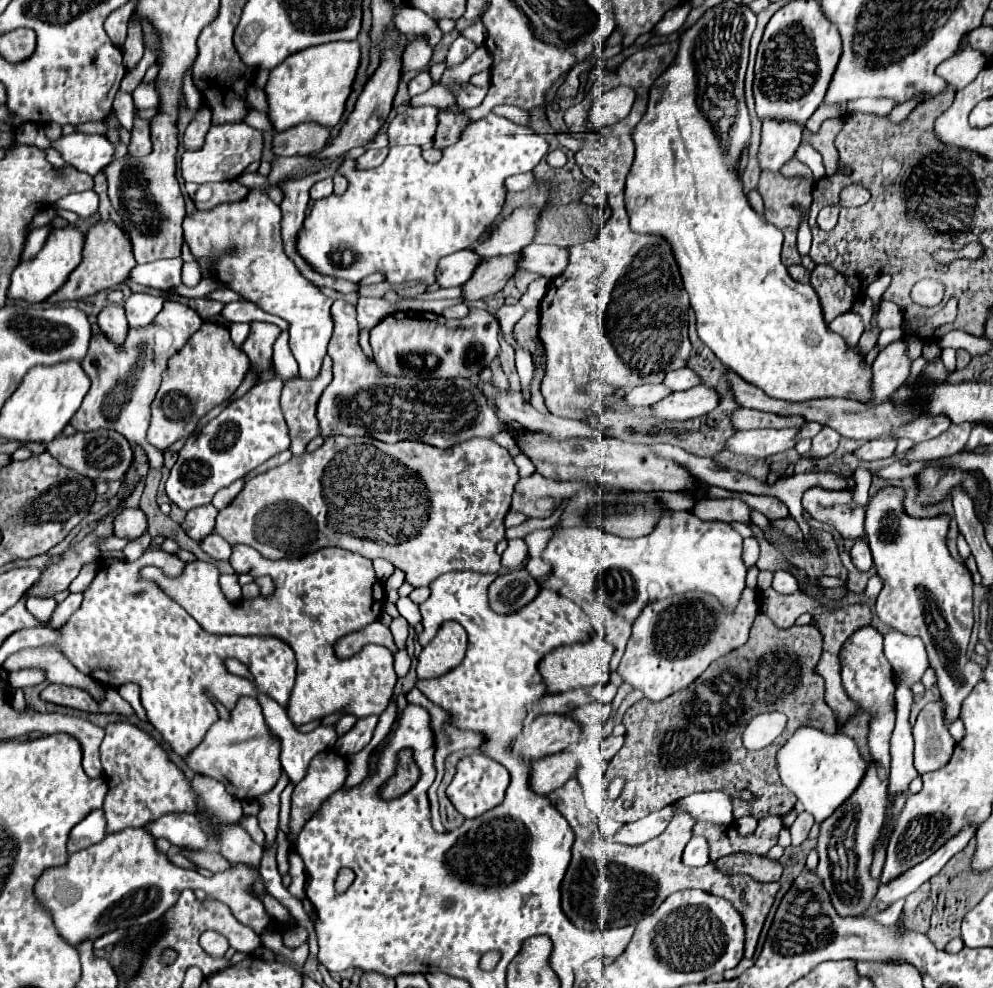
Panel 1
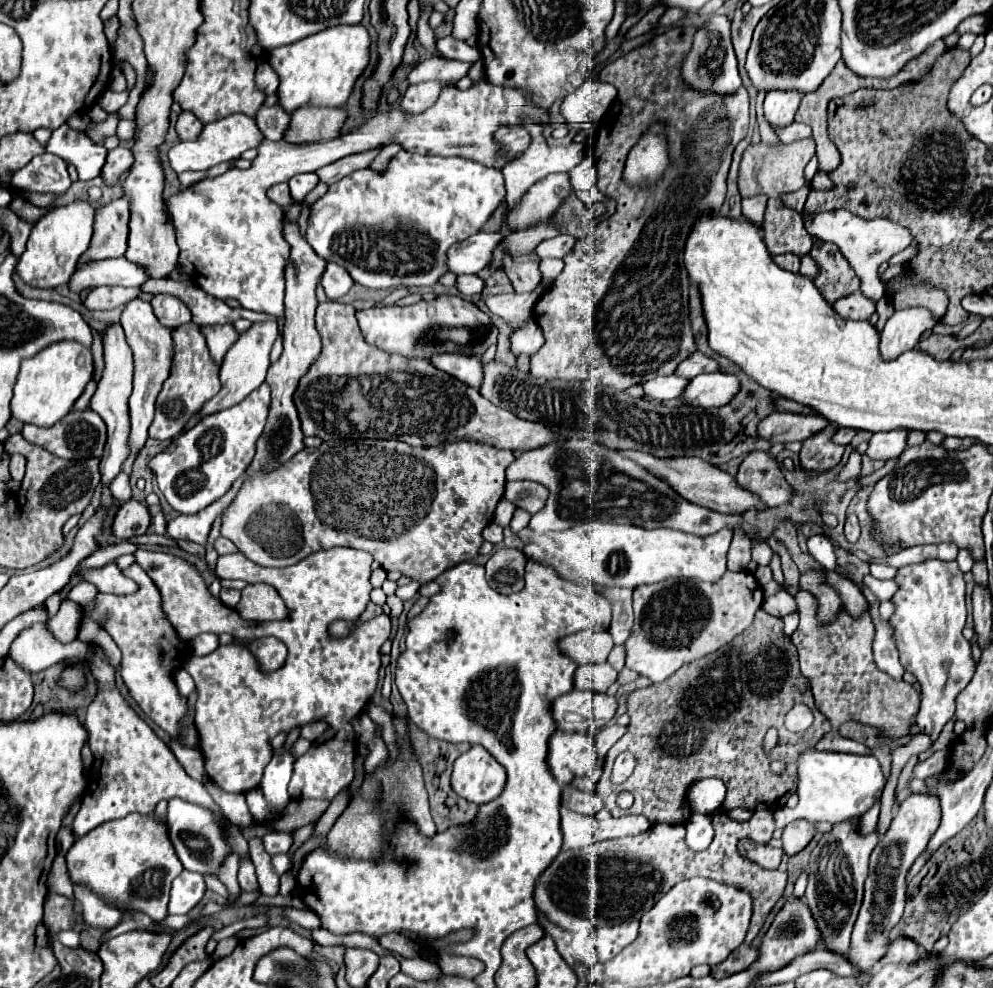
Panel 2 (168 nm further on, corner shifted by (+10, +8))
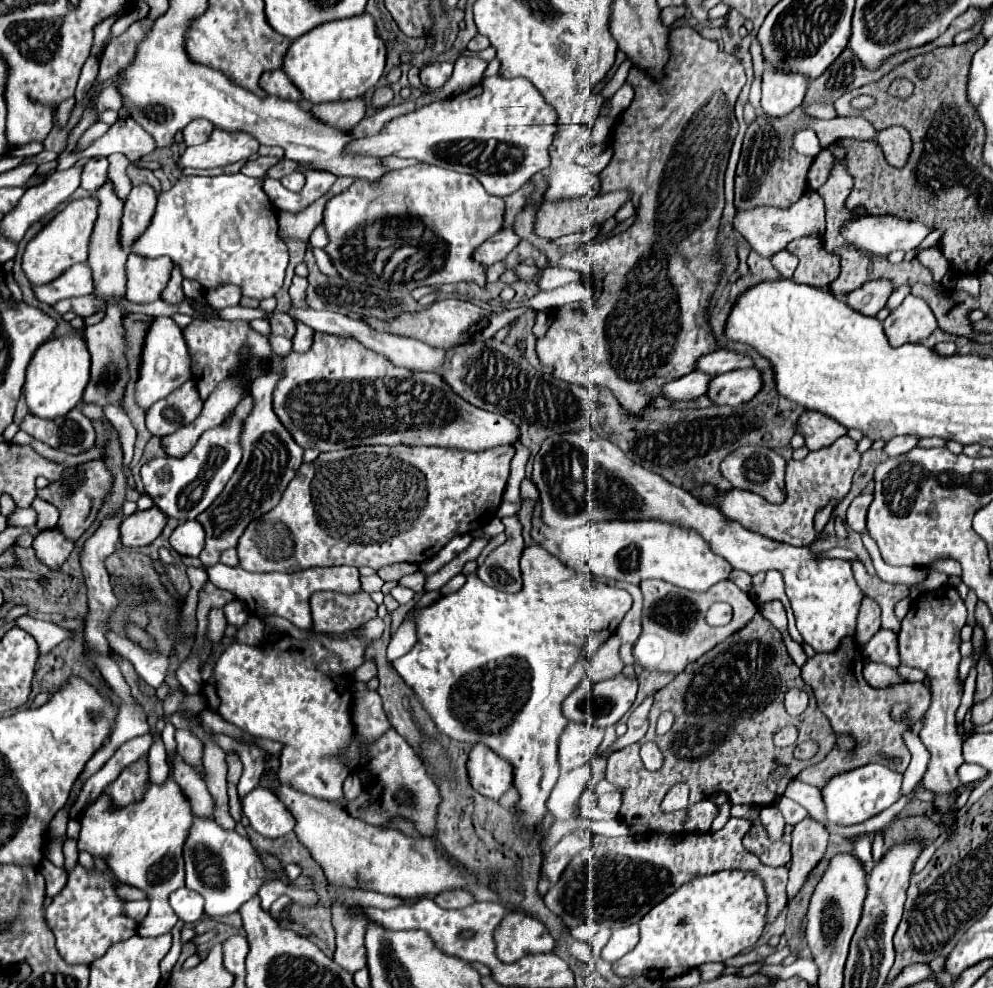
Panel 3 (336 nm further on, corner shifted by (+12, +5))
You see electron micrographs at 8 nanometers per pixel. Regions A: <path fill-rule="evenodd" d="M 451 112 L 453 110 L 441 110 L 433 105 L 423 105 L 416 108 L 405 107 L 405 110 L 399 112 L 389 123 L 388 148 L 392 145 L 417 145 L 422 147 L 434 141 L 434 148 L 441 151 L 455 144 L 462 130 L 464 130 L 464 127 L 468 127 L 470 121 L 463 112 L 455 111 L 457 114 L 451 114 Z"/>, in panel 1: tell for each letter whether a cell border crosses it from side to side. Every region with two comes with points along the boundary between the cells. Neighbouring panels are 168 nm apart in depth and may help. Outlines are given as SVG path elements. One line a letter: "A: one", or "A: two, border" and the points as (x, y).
A: two, border (442, 110), (438, 116), (438, 123), (433, 136), (434, 140)

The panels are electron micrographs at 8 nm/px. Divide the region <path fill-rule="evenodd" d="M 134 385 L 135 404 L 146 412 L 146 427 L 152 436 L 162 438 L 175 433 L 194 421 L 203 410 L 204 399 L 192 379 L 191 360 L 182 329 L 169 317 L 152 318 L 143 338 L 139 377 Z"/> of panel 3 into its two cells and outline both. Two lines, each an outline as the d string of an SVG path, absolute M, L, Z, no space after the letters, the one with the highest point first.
M157 316L152 318L143 338L140 352L139 377L134 384L135 404L144 412L149 412L154 403L165 399L189 378L192 378L191 360L182 329L169 317Z
M189 378L180 388L174 389L165 399L154 403L146 412L146 427L152 436L166 437L194 421L203 410L204 399L201 399L195 381Z

